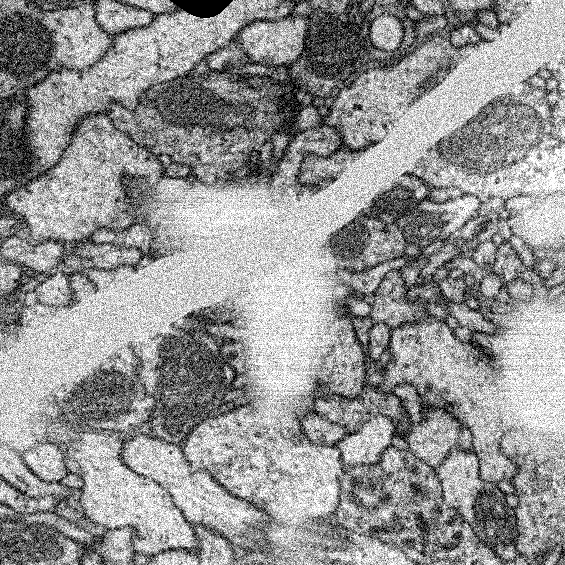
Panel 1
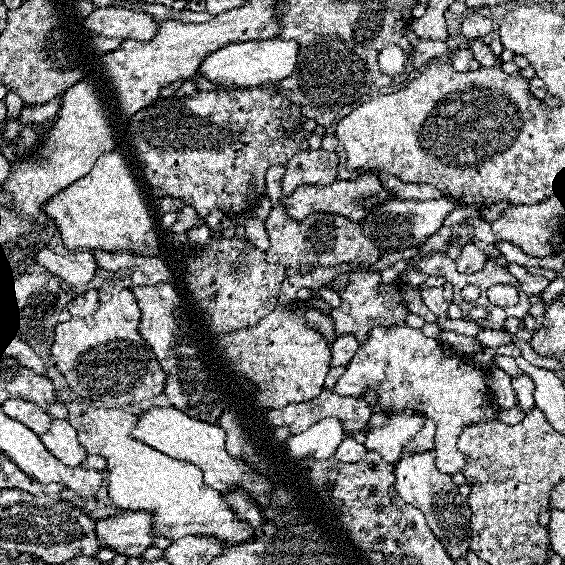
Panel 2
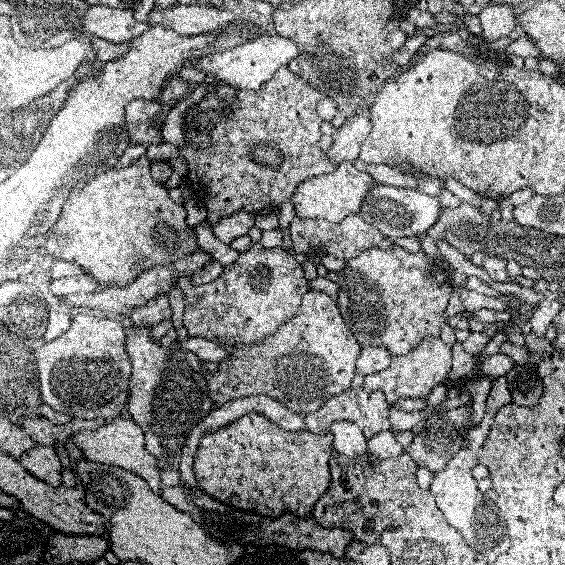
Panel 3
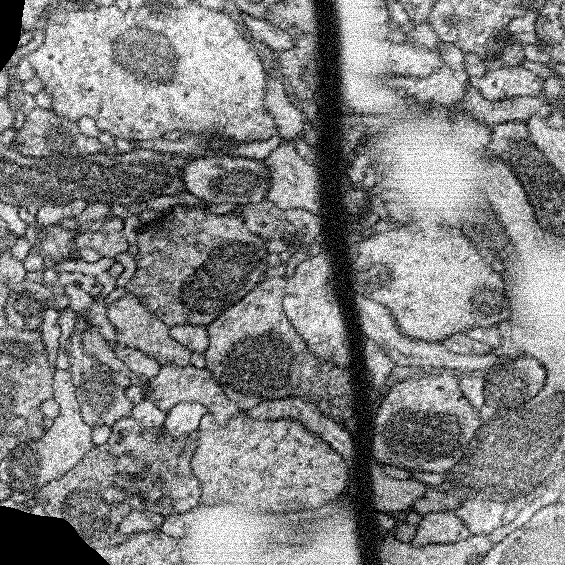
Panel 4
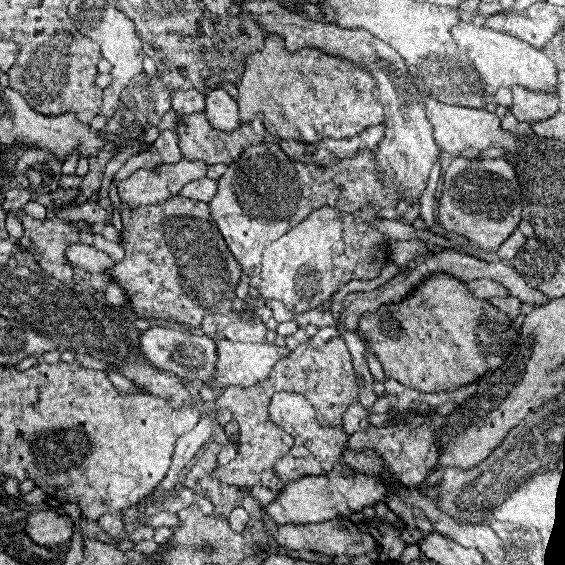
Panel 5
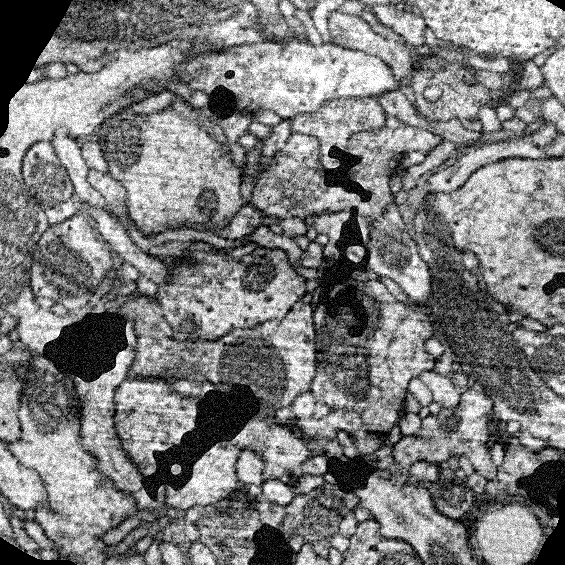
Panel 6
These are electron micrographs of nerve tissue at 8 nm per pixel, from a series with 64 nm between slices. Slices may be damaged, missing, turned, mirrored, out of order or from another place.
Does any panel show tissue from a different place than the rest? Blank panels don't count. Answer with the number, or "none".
none

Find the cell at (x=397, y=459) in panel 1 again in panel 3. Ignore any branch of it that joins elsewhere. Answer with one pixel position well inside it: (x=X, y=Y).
(x=383, y=446)

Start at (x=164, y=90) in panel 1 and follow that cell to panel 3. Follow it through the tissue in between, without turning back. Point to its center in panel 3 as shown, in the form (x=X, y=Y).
(x=284, y=114)

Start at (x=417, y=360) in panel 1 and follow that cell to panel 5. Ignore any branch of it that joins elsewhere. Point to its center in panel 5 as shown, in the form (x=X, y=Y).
(x=144, y=187)

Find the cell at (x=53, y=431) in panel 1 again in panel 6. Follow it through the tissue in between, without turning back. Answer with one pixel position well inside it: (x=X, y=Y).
(x=86, y=505)

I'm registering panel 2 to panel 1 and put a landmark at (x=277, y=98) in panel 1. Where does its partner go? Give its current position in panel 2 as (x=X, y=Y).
(x=270, y=120)

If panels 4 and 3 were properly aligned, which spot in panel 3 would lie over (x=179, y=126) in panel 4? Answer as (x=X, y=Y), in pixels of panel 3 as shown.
(x=444, y=169)

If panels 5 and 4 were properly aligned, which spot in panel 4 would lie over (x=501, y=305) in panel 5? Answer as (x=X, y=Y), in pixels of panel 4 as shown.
(x=483, y=335)

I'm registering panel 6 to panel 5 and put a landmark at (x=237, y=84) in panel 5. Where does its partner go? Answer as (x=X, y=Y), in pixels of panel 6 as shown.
(x=230, y=479)

